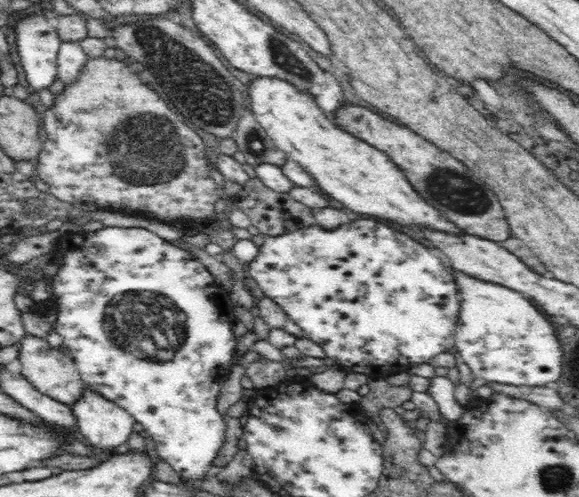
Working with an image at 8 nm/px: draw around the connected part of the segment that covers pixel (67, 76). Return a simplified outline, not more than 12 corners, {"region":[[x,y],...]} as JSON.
{"region":[[60,41],[58,77],[76,83],[90,57],[80,41]]}

